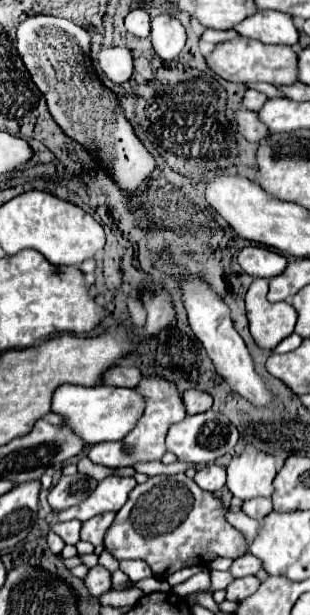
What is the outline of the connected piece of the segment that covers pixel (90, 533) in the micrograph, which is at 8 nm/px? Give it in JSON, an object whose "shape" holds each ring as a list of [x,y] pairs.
{"shape":[[[102,513],[98,517],[92,517],[92,519],[84,521],[82,523],[82,533],[80,533],[82,541],[88,541],[88,543],[92,543],[96,547],[102,545],[104,533],[112,525],[112,521],[114,521],[114,513]]]}

